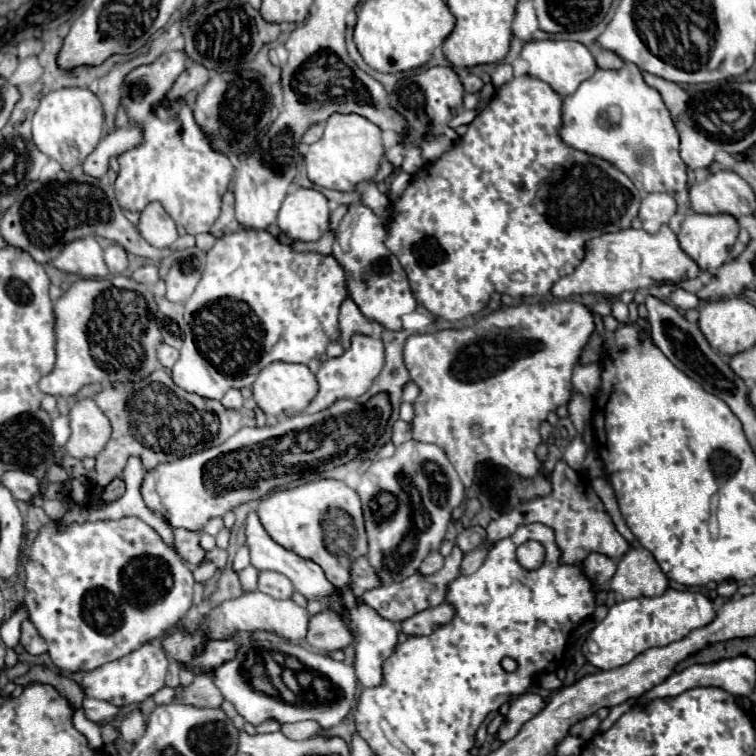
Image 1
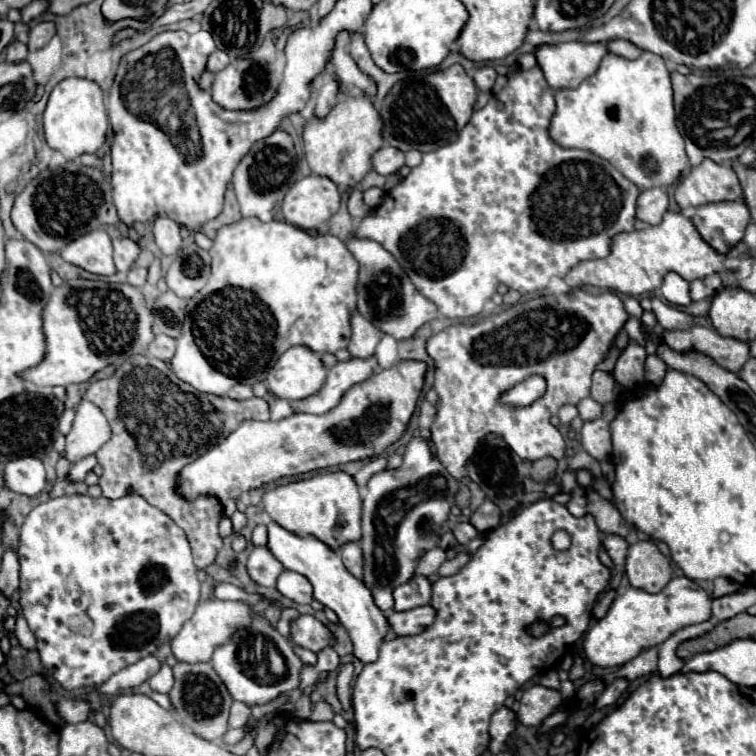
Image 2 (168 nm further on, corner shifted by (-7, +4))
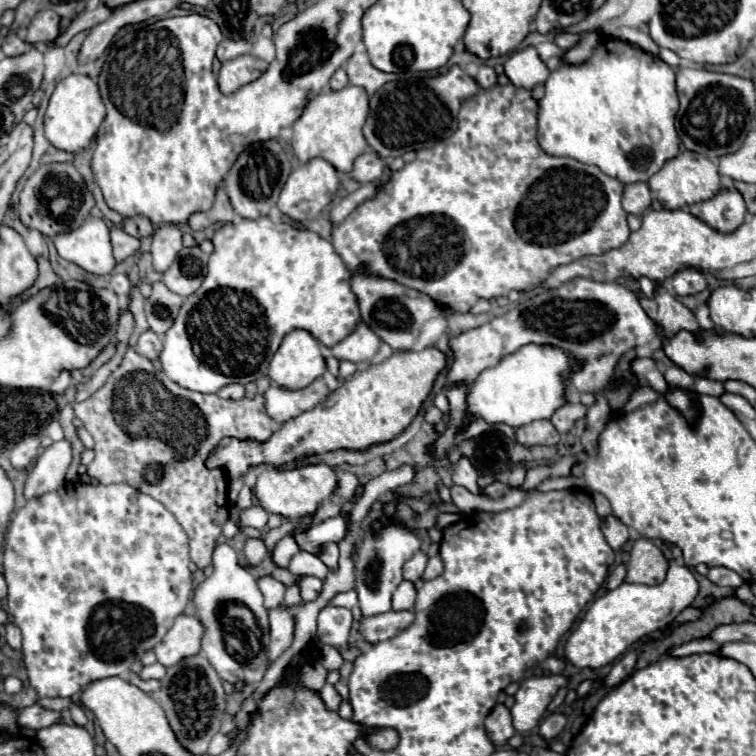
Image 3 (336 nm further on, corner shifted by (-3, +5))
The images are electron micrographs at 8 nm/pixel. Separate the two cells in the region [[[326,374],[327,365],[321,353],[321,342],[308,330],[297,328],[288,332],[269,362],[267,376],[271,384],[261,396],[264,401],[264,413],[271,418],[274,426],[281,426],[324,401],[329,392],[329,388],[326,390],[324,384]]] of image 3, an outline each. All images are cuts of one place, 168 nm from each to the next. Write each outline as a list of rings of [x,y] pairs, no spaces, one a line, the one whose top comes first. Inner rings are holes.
[[[301,328],[284,336],[267,369],[271,383],[288,390],[306,388],[326,374],[327,365],[321,353],[321,342],[308,330]]]
[[[324,377],[317,378],[301,390],[288,390],[271,383],[261,396],[264,401],[264,413],[271,418],[274,426],[278,427],[291,418],[309,412],[326,399],[329,388],[326,390],[325,380]]]

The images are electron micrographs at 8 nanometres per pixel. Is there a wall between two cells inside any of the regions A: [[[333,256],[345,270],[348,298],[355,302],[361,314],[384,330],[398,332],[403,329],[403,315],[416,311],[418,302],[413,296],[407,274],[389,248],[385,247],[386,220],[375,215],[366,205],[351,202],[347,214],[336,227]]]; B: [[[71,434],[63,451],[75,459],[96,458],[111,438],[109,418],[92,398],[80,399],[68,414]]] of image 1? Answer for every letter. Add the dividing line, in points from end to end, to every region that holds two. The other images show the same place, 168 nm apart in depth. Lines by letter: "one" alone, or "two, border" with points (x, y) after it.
A: one
B: one

